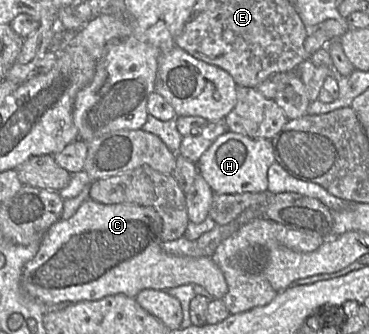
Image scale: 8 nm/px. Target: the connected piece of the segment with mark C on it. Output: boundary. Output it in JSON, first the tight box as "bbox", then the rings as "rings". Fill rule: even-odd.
{"bbox":[21,198,228,304],"rings":[[[88,198],[71,218],[60,219],[47,230],[36,255],[24,266],[21,286],[30,297],[46,304],[99,300],[114,294],[135,297],[144,289],[167,290],[189,283],[201,285],[214,299],[222,299],[228,285],[212,257],[166,252],[162,248],[162,226],[161,217],[152,207],[134,203],[103,204]]]}

